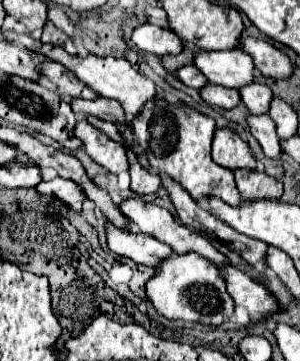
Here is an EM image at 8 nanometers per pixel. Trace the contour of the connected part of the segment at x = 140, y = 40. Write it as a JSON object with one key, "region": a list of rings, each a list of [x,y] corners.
{"region":[[[143,23],[133,29],[131,33],[133,45],[143,51],[143,53],[153,53],[153,55],[177,55],[183,49],[181,39],[171,31],[163,29],[151,23]]]}

